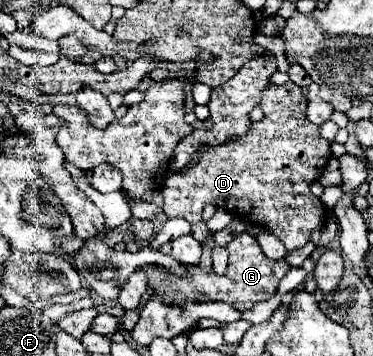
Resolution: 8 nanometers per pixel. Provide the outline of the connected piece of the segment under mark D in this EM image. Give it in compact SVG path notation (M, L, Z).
M293 83L271 85L267 89L267 95L263 95L261 109L265 113L263 121L253 125L247 131L247 135L243 135L237 141L217 146L201 146L197 165L193 169L189 169L185 175L171 173L163 179L161 185L161 191L165 195L163 211L167 217L183 217L189 223L197 223L201 221L203 207L213 203L217 207L225 207L237 219L263 225L285 243L287 251L293 251L305 247L311 239L311 231L317 229L319 225L323 227L327 221L327 211L321 199L311 193L311 183L315 183L317 177L325 171L325 165L331 155L331 143L319 135L319 125L307 119L305 99L301 95L301 89L295 87Z

